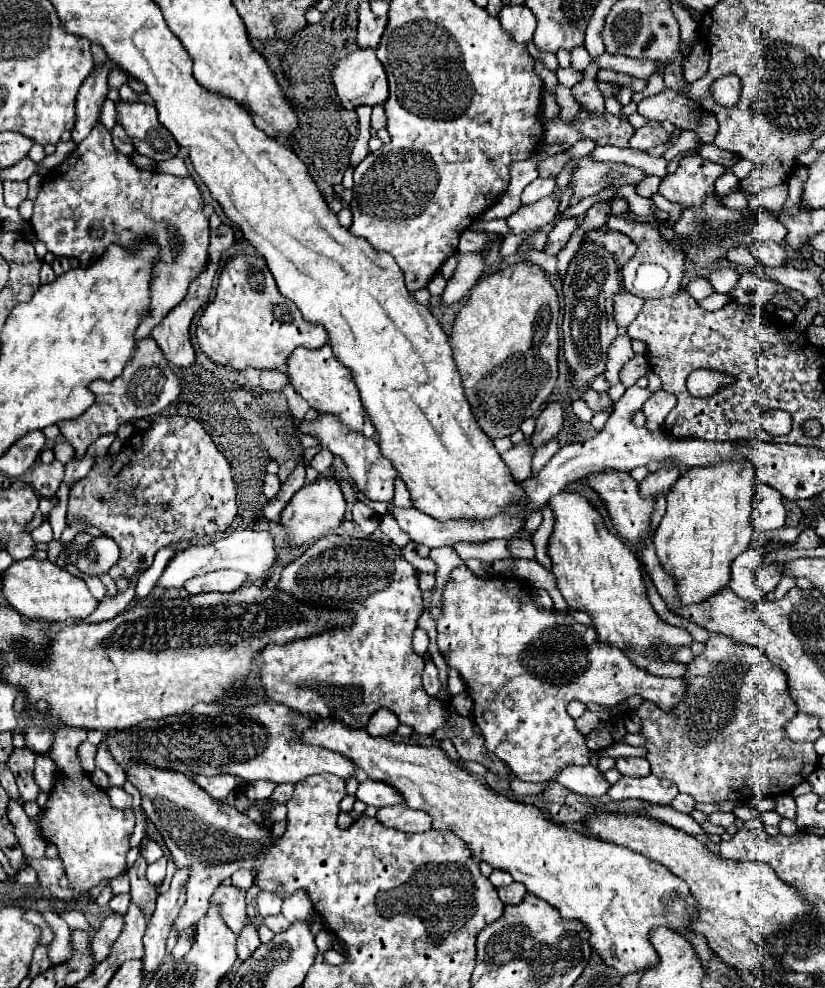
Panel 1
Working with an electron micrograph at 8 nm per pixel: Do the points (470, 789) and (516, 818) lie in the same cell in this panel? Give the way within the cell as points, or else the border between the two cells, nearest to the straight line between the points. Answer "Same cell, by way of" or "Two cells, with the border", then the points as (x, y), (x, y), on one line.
Same cell, by way of (502, 813)

